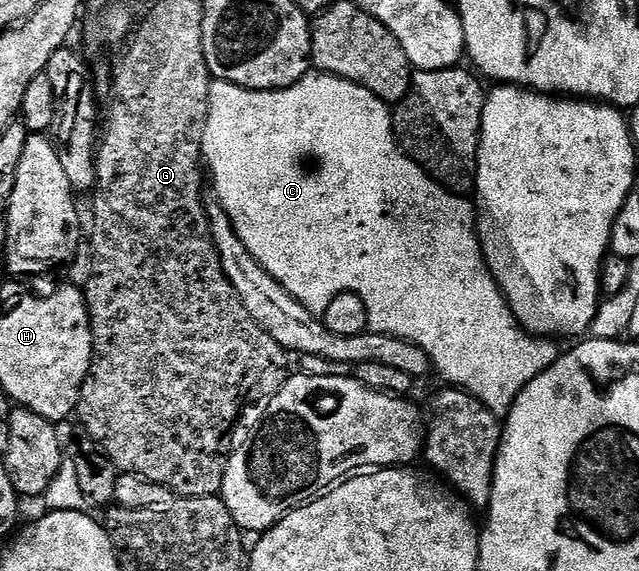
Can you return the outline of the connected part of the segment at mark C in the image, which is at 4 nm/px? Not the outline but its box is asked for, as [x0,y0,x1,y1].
[202,72,559,416]

